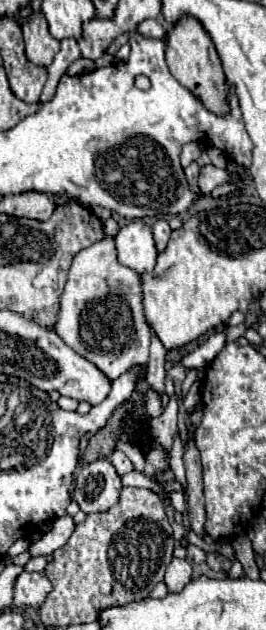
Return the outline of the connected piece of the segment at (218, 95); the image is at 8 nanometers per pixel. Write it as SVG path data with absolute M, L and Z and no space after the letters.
M182 16L170 28L164 42L166 42L166 62L168 62L172 76L180 84L190 88L210 112L224 116L228 112L228 104L226 104L228 84L226 84L224 72L222 72L222 64L220 64L220 58L216 54L216 48L212 44L208 32L204 32L204 26L194 16Z

